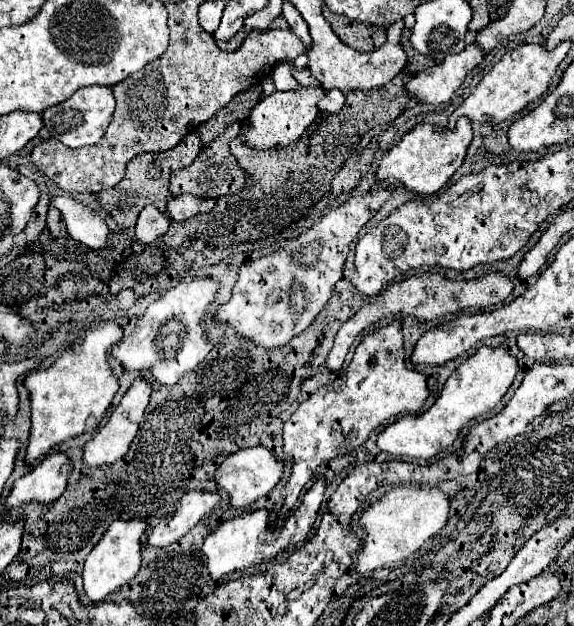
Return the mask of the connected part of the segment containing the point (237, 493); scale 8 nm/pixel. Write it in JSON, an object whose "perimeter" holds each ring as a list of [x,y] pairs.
{"perimeter":[[[256,445],[256,447],[250,447],[250,449],[240,449],[232,455],[228,455],[222,465],[216,469],[216,483],[228,491],[230,495],[230,503],[232,507],[238,507],[238,509],[246,509],[250,507],[256,499],[264,497],[266,493],[272,491],[272,487],[280,481],[282,477],[282,461],[278,461],[266,447],[262,445]]]}

